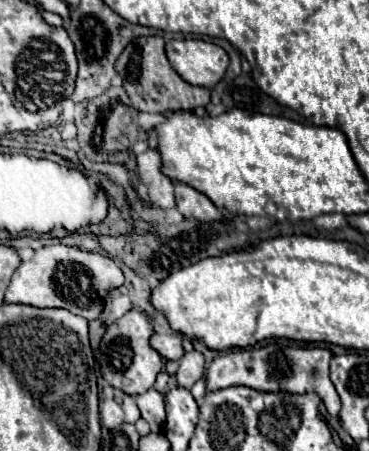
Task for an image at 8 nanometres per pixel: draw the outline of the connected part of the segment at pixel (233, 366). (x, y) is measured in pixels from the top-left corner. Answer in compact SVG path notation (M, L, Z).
M287 339L269 341L269 345L265 347L253 347L245 351L243 349L227 351L225 355L215 357L211 365L207 367L207 391L217 391L217 389L233 387L233 385L245 385L263 393L283 391L283 393L303 395L303 393L313 391L323 399L329 415L339 419L341 399L329 379L331 357L333 353L325 347L303 347L303 345L289 343Z

